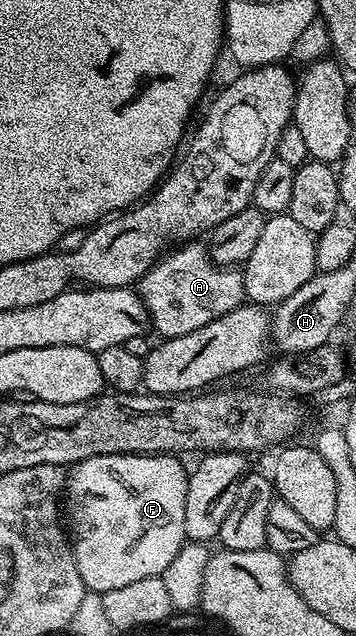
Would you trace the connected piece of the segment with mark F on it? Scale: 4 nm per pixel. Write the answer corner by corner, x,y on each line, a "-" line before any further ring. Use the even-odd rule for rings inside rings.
118,455
112,459
94,459
81,461
68,470
67,480
63,490
64,504
69,504
67,509
67,533
71,538
75,567
79,567
79,575
83,579
86,590
102,594
115,591
115,587
127,587
127,583
136,583
139,579
159,577
168,564
179,554
181,546
187,541
183,527
183,507
187,503
187,483
189,473
180,465
178,458
173,455

